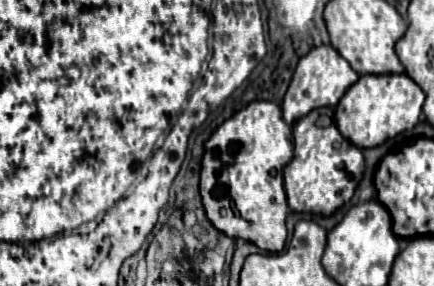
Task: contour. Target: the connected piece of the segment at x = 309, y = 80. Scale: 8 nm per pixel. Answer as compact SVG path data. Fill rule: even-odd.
M318 46L312 48L296 66L294 76L290 80L288 92L282 102L282 116L286 124L294 124L302 116L306 116L314 108L322 106L336 106L344 92L358 80L358 74L350 68L350 64L332 48L332 46Z

